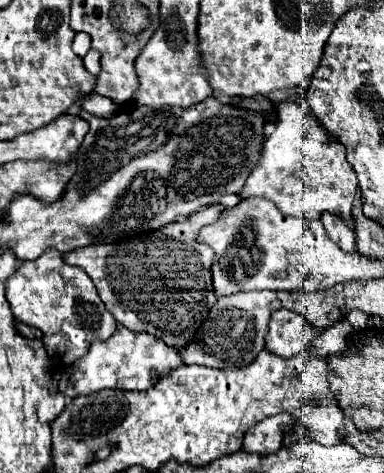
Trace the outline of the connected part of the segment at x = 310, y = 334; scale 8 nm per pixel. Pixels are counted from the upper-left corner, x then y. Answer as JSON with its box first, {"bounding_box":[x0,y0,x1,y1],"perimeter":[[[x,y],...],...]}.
{"bounding_box":[266,308,322,356],"perimeter":[[[280,308],[270,316],[268,332],[266,332],[266,346],[270,352],[278,356],[296,356],[308,348],[308,344],[320,338],[322,332],[308,324],[306,318],[300,318],[298,312]]]}

